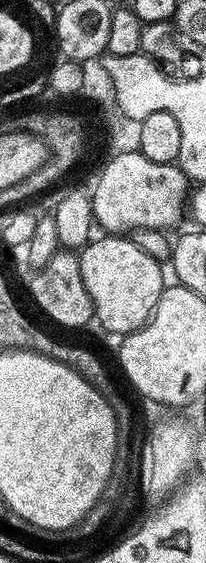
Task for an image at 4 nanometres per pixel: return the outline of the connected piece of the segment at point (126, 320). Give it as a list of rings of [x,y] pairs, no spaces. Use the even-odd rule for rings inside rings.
[[[100,236],[89,241],[78,253],[82,279],[92,300],[95,320],[100,320],[112,333],[134,333],[152,320],[152,312],[166,288],[161,262],[146,255],[146,251],[127,236]]]

